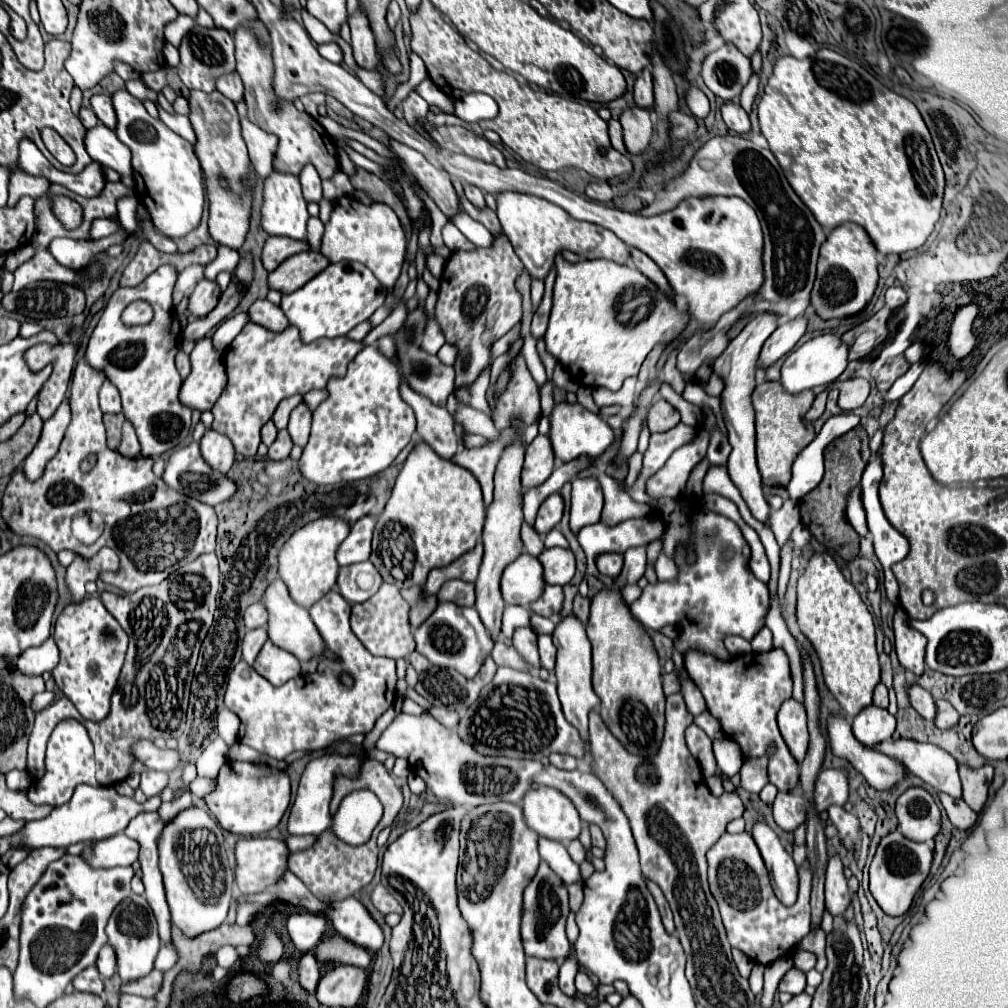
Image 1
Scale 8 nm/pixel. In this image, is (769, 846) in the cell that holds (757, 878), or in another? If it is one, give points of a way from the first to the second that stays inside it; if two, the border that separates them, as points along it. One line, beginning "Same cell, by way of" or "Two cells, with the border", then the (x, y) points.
Two cells, with the border (751, 834), (764, 859), (772, 890), (776, 898), (787, 907), (793, 906), (798, 899), (798, 867)

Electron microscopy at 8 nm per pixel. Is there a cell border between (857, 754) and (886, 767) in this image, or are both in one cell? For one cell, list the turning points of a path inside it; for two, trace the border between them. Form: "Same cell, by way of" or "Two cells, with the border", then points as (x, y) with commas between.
Same cell, by way of (872, 763)

